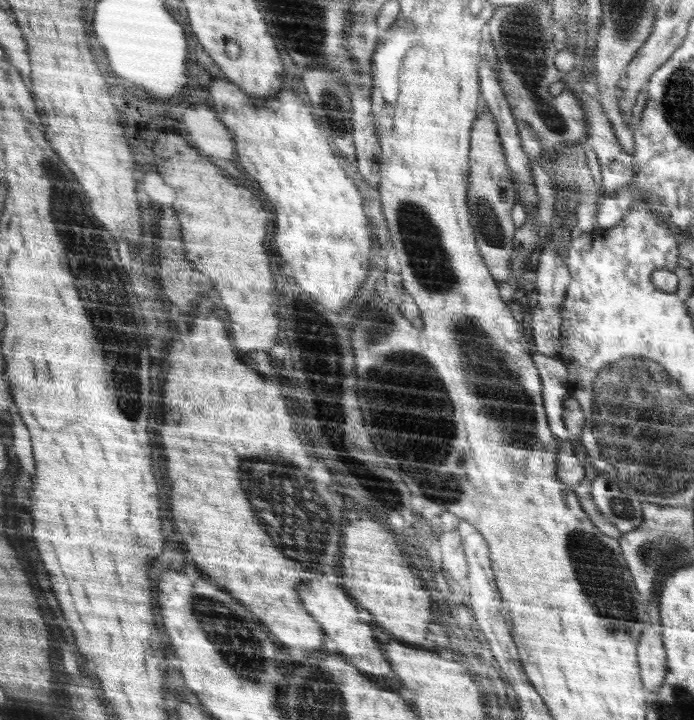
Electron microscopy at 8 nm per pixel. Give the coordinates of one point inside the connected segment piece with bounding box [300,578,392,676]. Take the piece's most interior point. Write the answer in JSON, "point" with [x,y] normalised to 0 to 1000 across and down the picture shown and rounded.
{"point":[478,842]}

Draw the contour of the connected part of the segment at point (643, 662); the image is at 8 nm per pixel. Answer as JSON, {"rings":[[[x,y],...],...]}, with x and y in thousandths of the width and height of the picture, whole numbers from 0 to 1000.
{"rings":[[[934,867],[928,889],[922,889],[922,928],[928,928],[928,950],[937,964],[951,958],[963,936],[961,903],[954,897],[951,875]]]}

